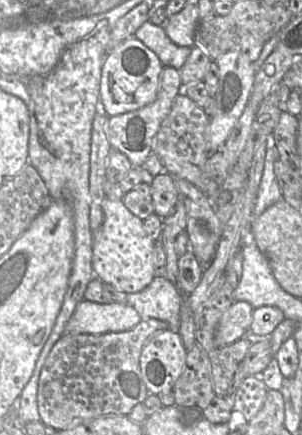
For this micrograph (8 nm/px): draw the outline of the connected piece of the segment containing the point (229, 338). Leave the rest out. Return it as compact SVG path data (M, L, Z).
M235 301L222 315L215 332L215 346L222 348L249 334L254 308L246 301Z

